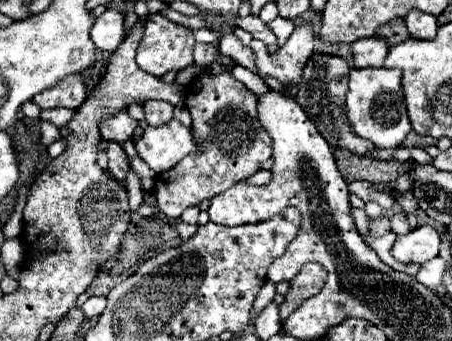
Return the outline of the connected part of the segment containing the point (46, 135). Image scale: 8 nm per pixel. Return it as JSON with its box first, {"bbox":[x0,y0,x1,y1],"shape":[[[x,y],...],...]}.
{"bbox":[39,121,61,149],"shape":[[[41,121],[41,123],[39,123],[39,129],[41,129],[41,143],[43,143],[43,149],[47,149],[47,145],[51,145],[53,141],[57,141],[57,139],[61,137],[59,127],[55,127],[55,125],[49,123],[49,121]]]}

